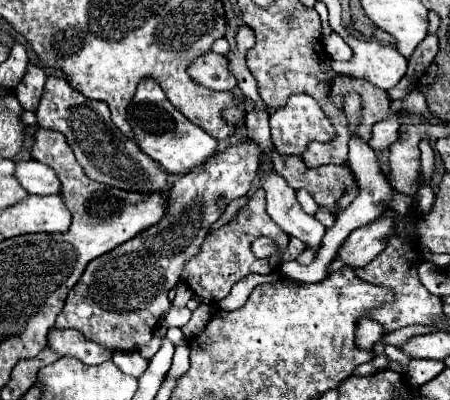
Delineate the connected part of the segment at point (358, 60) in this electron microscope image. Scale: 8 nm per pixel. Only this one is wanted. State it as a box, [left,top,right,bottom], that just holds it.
[331,38,407,90]

